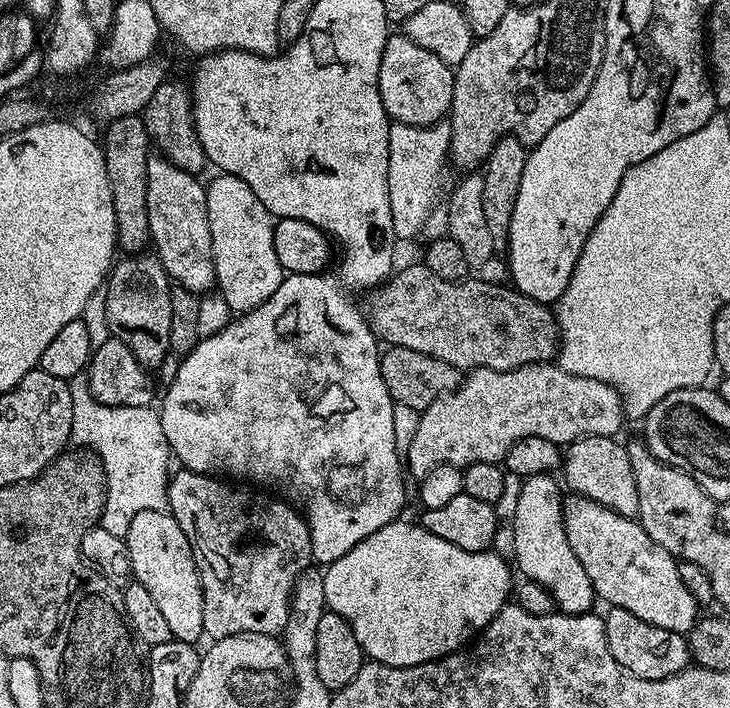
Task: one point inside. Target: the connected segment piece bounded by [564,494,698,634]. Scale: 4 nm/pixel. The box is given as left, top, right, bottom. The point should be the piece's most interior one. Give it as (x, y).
(628, 570)

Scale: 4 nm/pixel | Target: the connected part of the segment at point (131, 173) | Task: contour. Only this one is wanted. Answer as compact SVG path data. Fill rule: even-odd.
M143 115L127 116L107 121L102 139L106 174L110 178L110 190L114 194L114 214L116 215L116 243L124 254L140 254L149 247L150 218L146 214L146 174L150 141L144 125Z

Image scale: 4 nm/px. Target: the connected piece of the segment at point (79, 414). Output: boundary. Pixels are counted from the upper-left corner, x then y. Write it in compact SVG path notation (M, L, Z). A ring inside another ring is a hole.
M77 378L71 381L71 385L74 402L72 440L75 443L85 444L88 450L95 453L104 468L104 476L108 479L108 495L104 498L104 515L98 521L99 527L110 530L110 534L127 537L134 514L142 514L142 510L164 510L168 506L170 449L166 442L166 434L162 434L162 422L159 415L148 416L150 414L148 408L106 406L98 402L98 398L90 394L87 383L83 379Z

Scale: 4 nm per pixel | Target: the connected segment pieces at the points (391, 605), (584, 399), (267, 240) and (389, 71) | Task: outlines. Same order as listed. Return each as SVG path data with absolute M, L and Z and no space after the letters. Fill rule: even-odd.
M393 518L382 530L374 530L370 538L362 538L354 550L323 569L327 611L350 622L354 638L358 638L358 646L362 646L369 661L395 668L422 666L461 651L503 610L514 592L514 579L505 557L492 550L458 550L438 534L430 534L423 523L411 524L404 519Z
M559 363L527 364L501 372L489 368L473 368L461 379L453 392L439 396L429 408L420 413L418 431L414 433L406 450L406 472L407 475L409 472L416 476L415 478L423 478L440 464L453 464L458 469L474 462L500 464L510 446L527 436L550 438L550 442L567 446L584 436L615 437L616 431L624 423L624 402L616 389L594 378L570 374Z
M216 174L206 184L206 210L210 218L216 288L221 298L236 314L254 310L273 299L286 273L278 262L278 254L274 254L274 217L258 202L258 194L250 190L241 176Z
M392 34L382 50L382 66L378 66L378 90L382 94L382 106L389 121L419 128L427 124L438 124L449 115L452 107L454 72L446 62L442 62L442 58L438 58L438 54L430 54L430 50L418 46L418 42L408 36Z

